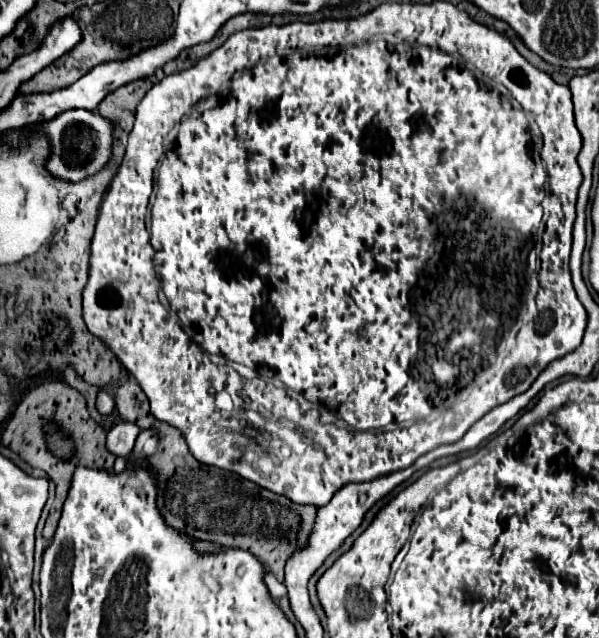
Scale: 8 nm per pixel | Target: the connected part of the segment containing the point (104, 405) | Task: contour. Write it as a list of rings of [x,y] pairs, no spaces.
[[[101,390],[98,393],[96,408],[98,412],[102,412],[104,416],[108,416],[108,414],[112,414],[115,411],[115,401],[114,398],[104,390]]]

